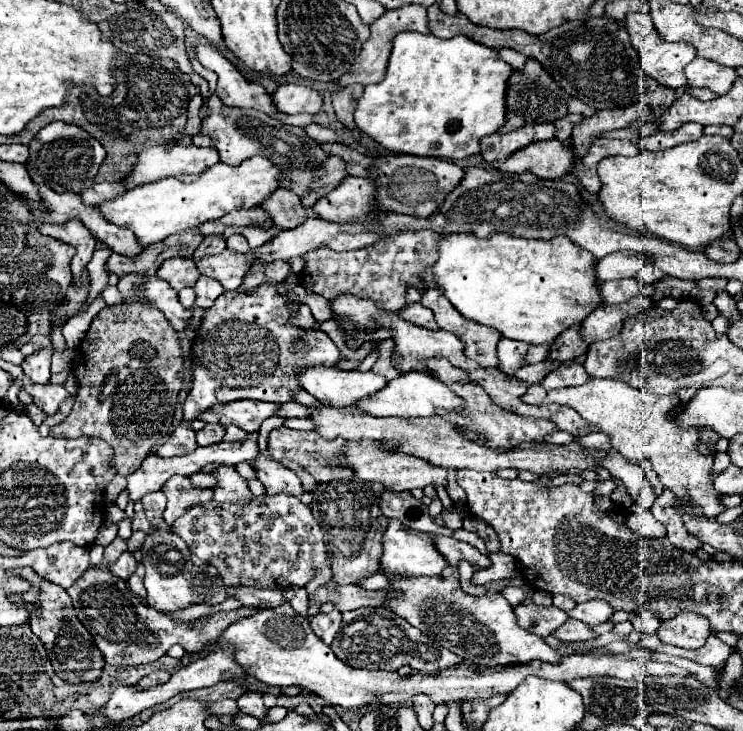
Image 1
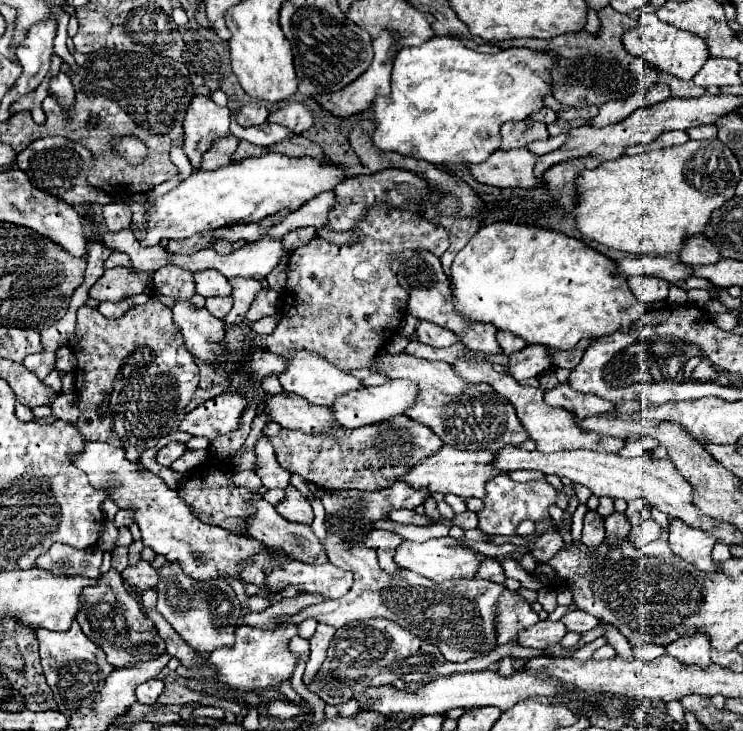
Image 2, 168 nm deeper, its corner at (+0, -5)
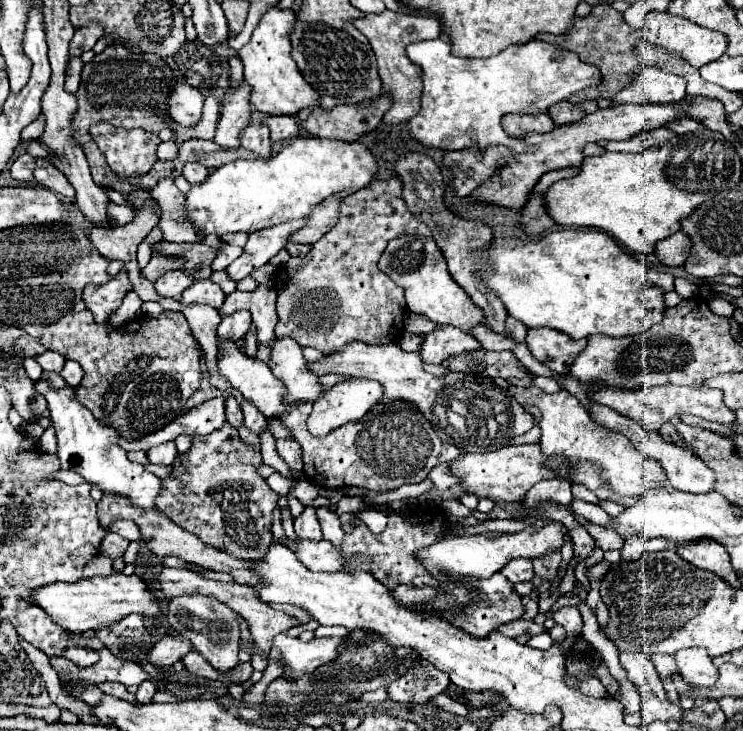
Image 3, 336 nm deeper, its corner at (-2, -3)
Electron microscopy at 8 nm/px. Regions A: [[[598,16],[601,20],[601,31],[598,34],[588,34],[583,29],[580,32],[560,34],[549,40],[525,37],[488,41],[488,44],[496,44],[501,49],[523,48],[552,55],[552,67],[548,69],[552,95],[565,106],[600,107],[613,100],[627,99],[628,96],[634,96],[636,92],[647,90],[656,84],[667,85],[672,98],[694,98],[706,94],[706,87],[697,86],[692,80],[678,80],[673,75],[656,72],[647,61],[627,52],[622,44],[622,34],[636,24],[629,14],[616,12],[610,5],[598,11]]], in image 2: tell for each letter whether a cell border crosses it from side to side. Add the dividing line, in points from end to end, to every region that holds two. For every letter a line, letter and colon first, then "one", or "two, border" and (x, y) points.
A: one

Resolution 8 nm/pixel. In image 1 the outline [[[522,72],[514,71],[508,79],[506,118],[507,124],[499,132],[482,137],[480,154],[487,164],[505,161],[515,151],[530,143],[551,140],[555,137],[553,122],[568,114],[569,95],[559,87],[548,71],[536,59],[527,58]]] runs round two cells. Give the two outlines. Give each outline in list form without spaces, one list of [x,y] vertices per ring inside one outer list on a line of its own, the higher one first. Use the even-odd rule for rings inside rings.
[[[527,58],[522,72],[514,71],[508,79],[506,118],[507,124],[499,133],[519,130],[529,124],[553,123],[568,114],[569,95],[559,87],[548,71],[536,59]]]
[[[551,123],[529,124],[519,130],[510,132],[495,132],[482,137],[480,154],[487,164],[505,161],[515,151],[530,143],[551,140],[555,137],[555,126]]]

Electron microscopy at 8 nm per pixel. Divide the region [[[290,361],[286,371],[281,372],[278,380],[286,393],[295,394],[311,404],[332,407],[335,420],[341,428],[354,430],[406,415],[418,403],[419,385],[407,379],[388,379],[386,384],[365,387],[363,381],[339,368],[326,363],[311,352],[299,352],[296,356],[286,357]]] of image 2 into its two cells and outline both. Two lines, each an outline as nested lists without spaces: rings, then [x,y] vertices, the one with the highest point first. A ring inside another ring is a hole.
[[[299,352],[296,356],[286,357],[290,361],[286,371],[281,372],[278,380],[286,393],[295,394],[300,398],[304,398],[311,404],[318,406],[332,407],[339,396],[347,395],[351,391],[359,391],[366,388],[363,381],[349,373],[342,372],[339,368],[326,363],[324,358],[320,358],[311,352]]]
[[[388,379],[386,384],[351,391],[339,396],[332,406],[335,420],[341,428],[354,430],[394,419],[394,416],[406,415],[411,407],[418,403],[419,385],[407,379]]]

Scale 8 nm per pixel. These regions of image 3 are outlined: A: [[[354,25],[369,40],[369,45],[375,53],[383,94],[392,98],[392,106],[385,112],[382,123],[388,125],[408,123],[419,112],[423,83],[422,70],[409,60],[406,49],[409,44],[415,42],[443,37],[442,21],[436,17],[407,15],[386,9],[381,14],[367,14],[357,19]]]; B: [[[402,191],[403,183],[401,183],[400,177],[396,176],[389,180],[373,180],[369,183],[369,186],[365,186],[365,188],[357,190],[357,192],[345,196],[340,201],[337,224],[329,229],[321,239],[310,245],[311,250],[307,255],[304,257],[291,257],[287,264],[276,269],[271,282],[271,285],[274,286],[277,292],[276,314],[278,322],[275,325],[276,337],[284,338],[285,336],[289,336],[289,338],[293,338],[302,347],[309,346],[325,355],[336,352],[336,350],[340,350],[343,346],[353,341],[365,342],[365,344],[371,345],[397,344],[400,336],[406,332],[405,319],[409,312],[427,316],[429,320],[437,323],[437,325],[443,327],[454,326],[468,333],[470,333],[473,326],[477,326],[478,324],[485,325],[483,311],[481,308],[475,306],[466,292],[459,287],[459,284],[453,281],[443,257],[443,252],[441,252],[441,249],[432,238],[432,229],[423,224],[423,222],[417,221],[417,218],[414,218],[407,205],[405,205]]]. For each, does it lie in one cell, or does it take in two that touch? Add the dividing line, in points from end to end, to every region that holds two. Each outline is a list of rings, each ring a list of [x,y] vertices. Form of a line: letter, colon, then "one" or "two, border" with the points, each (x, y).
A: one
B: two, border (431, 237), (401, 233), (384, 247), (377, 262), (377, 266), (403, 291), (409, 311)

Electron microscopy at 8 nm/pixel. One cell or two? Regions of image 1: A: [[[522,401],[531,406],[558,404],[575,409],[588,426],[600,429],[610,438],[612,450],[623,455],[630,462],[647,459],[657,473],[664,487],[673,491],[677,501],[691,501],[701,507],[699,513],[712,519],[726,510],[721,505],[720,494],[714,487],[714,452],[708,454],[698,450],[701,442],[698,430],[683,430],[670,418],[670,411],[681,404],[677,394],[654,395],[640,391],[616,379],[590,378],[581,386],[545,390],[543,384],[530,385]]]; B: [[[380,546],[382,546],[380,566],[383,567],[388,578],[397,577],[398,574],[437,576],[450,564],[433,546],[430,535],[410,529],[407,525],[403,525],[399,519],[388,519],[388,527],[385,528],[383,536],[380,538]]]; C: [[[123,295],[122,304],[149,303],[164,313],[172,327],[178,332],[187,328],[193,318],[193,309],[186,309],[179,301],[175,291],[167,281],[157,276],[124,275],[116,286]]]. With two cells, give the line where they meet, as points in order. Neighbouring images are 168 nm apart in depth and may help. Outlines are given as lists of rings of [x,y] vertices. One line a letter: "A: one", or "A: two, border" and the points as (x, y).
A: one
B: one
C: one

